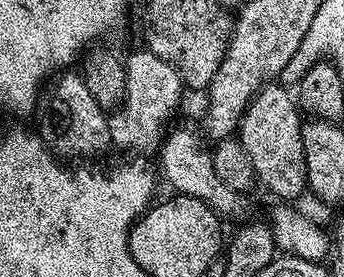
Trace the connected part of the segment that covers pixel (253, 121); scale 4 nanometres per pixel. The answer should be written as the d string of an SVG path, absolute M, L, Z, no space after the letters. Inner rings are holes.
M268 84L256 94L239 121L237 140L249 152L249 160L253 160L256 179L264 182L279 200L295 200L291 198L307 190L305 152L301 144L304 119L296 95L286 89L290 90L283 84Z

